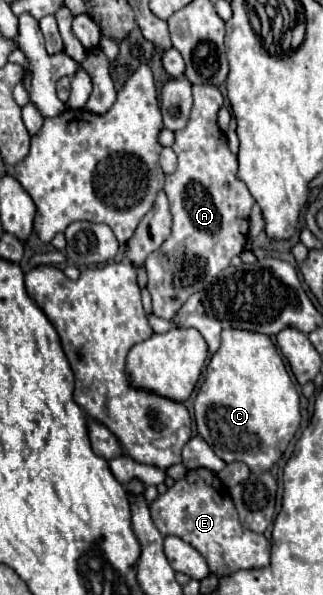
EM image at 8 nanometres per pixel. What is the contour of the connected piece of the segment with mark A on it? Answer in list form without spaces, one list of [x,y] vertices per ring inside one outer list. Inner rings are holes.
[[[193,85],[193,107],[189,123],[183,131],[175,133],[175,145],[173,151],[179,159],[177,171],[165,177],[165,195],[171,205],[173,213],[173,231],[169,239],[163,243],[163,247],[149,255],[145,269],[147,269],[147,289],[153,299],[153,313],[157,317],[163,317],[171,321],[175,317],[175,311],[189,299],[189,295],[203,291],[219,271],[229,267],[229,261],[235,255],[241,255],[247,231],[249,231],[249,211],[255,205],[255,199],[251,199],[251,193],[247,191],[245,183],[237,179],[237,155],[229,151],[229,145],[225,143],[225,135],[217,125],[217,111],[223,105],[223,95],[215,85]]]

